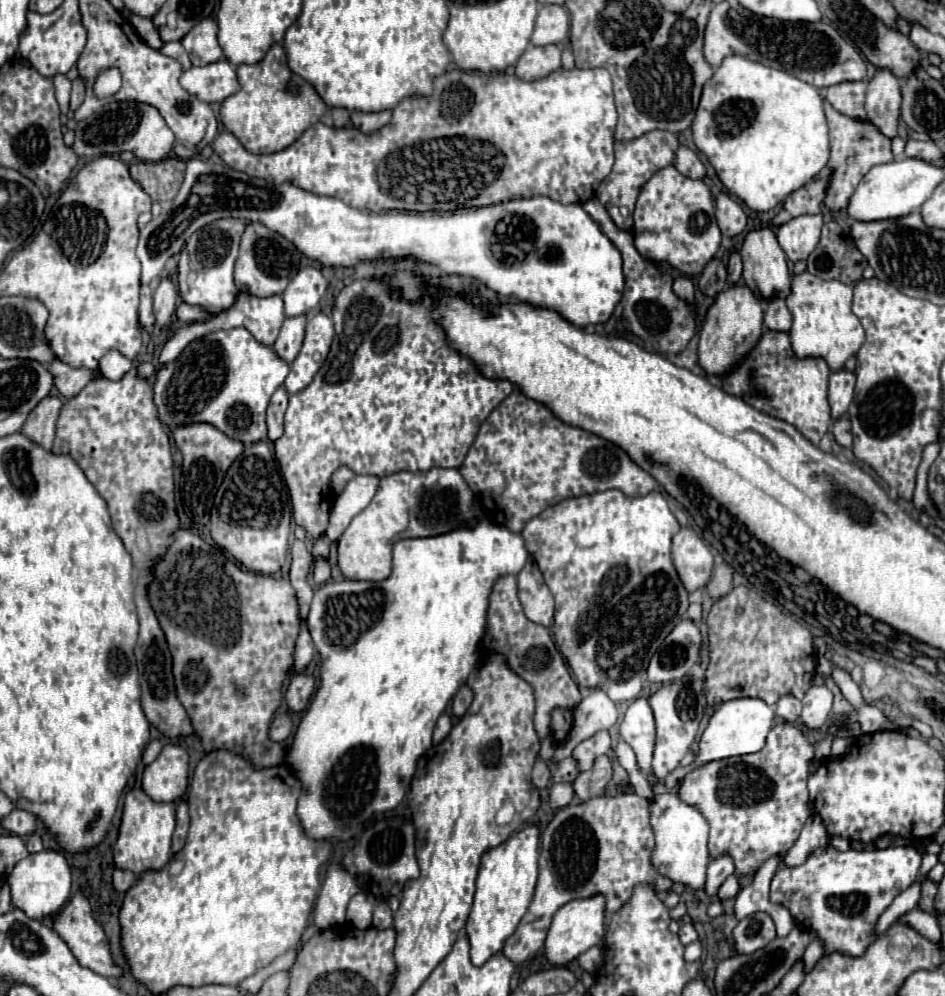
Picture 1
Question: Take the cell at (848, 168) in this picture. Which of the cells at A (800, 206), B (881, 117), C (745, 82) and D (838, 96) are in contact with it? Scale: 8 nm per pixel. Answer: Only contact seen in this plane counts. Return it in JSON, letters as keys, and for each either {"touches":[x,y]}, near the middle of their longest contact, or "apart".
{"A":{"touches":[825,192]},"B":{"touches":[878,128]},"C":{"touches":[828,138]},"D":{"touches":[842,112]}}

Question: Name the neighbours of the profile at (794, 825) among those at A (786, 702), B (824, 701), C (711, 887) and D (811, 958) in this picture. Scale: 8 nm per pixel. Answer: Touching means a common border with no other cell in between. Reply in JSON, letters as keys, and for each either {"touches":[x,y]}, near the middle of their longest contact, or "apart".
{"A":{"touches":[788,721]},"B":{"touches":[804,727]},"C":{"touches":[728,856]},"D":"apart"}

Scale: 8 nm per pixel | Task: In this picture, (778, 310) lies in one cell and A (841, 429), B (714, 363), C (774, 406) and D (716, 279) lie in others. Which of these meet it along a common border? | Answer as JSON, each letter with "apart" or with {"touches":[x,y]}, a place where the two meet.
{"A":"apart","B":{"touches":[763,314]},"C":{"touches":[776,330]},"D":"apart"}

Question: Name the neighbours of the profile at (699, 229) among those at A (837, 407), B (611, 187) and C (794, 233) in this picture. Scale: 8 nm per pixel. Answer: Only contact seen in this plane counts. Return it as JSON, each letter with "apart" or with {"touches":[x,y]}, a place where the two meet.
{"A":"apart","B":{"touches":[639,192]},"C":"apart"}

